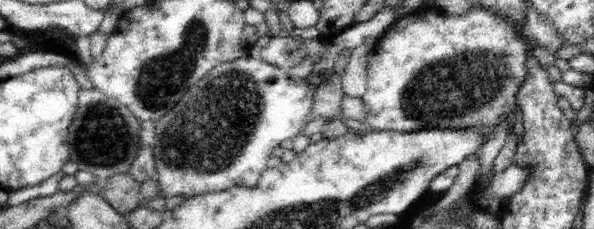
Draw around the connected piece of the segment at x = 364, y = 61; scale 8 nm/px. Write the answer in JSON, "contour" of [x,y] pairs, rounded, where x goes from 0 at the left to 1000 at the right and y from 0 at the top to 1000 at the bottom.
{"contour":[[[614,197],[593,214],[589,262],[574,332],[577,397],[589,428],[611,428],[618,397],[618,297],[625,227]]]}

